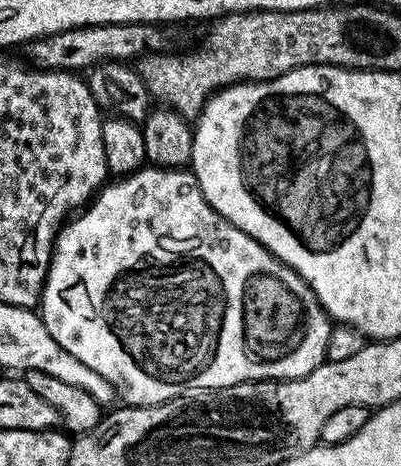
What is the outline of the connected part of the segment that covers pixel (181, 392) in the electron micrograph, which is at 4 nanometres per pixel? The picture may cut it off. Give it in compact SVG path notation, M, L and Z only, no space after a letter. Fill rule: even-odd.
M150 164L118 180L108 181L91 199L86 209L76 213L60 229L37 310L45 328L49 328L49 336L53 336L53 340L57 340L57 344L61 344L65 352L77 356L81 364L89 364L93 372L98 372L105 380L109 380L116 395L120 399L124 398L127 406L159 406L192 392L220 390L242 382L303 378L325 361L333 325L332 319L328 318L319 305L309 284L305 284L305 280L297 276L293 268L274 258L257 240L253 240L253 236L241 232L241 228L222 218L207 203L190 169L162 170L161 167Z

